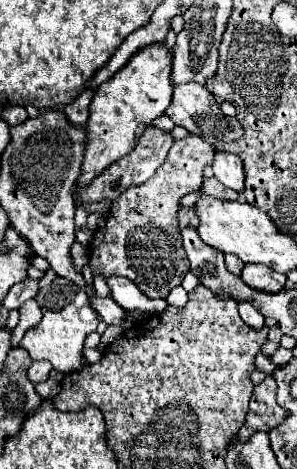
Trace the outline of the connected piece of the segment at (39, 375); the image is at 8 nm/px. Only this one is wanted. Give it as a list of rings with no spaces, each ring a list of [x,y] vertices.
[[[33,362],[33,364],[29,366],[29,370],[27,370],[29,380],[31,380],[33,384],[45,382],[47,376],[49,376],[49,372],[51,372],[51,368],[53,368],[53,366],[49,366],[49,362]]]

